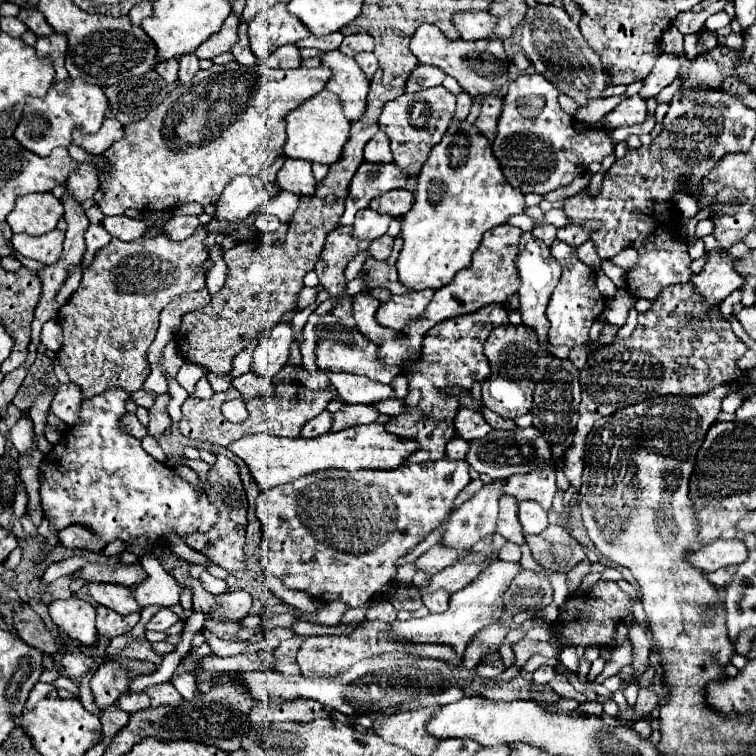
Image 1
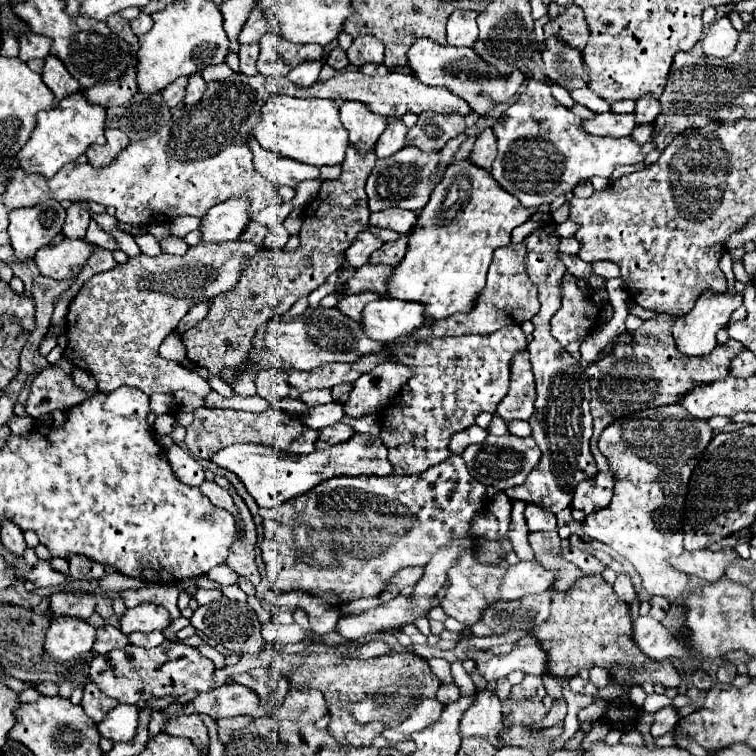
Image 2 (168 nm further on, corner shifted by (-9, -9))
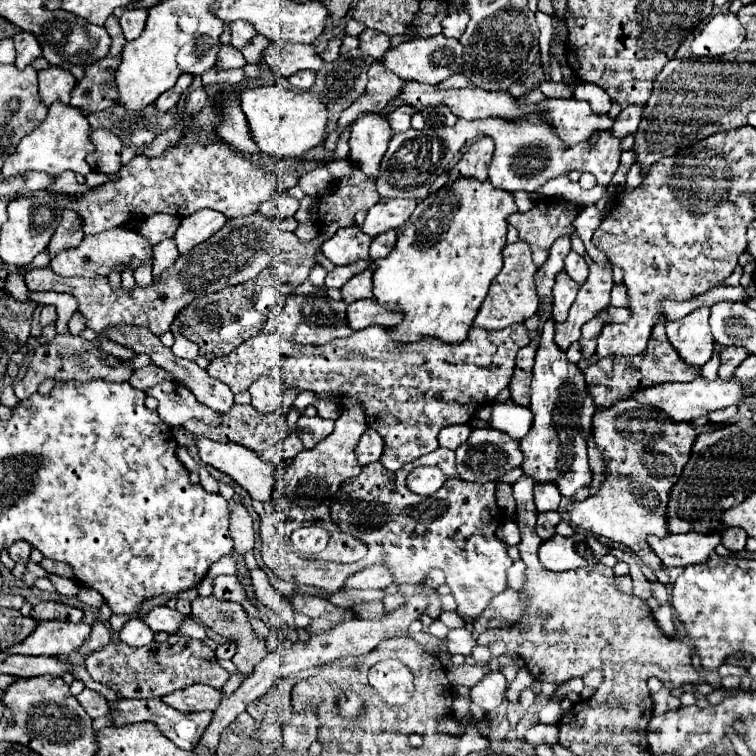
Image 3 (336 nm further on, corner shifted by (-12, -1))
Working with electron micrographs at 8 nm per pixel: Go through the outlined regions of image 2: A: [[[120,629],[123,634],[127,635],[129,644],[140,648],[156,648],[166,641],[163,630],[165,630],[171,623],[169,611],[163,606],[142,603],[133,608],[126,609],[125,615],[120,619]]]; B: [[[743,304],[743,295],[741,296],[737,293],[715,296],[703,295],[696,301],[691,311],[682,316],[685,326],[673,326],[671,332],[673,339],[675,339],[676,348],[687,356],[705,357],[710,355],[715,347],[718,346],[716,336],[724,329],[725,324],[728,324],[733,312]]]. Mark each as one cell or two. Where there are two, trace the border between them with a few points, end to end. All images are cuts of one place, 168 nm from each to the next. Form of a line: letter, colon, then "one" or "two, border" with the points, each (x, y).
A: two, border (162, 631), (153, 630), (145, 632), (136, 630), (131, 631), (127, 635)
B: one

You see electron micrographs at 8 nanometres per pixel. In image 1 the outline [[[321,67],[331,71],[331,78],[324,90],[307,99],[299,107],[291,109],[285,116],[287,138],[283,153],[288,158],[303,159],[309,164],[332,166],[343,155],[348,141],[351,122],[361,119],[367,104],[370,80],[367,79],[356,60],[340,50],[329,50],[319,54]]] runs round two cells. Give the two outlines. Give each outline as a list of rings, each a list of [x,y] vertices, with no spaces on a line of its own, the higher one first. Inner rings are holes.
[[[329,50],[319,54],[321,67],[331,71],[325,88],[337,95],[343,113],[349,122],[361,119],[367,104],[370,80],[367,79],[356,60],[340,50]]]
[[[326,88],[299,107],[291,109],[285,116],[285,124],[288,139],[284,143],[283,153],[288,158],[325,166],[332,166],[340,161],[351,131],[351,122],[345,118],[340,99]]]

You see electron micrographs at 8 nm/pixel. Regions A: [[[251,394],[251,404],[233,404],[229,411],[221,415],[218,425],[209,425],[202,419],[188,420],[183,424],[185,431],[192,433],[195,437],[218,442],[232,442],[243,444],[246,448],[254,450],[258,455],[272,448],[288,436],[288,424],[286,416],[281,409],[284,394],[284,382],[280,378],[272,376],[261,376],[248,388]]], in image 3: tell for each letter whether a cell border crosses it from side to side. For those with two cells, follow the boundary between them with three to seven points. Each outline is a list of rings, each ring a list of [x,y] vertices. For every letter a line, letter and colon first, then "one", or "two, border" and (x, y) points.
A: two, border (251, 402), (254, 407), (264, 413), (280, 409)

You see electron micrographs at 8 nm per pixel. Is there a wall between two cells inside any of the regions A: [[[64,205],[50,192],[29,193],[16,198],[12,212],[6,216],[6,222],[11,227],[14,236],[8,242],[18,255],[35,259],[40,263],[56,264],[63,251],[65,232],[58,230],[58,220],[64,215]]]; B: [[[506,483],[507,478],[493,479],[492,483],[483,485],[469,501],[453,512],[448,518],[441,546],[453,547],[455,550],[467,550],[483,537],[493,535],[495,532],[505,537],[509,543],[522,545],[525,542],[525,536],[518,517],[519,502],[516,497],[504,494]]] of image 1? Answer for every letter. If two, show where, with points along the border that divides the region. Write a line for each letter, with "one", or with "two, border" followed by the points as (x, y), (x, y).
A: two, border (56, 228), (38, 235), (30, 235), (25, 232), (14, 234)
B: two, border (503, 493), (498, 500), (498, 513), (495, 523), (496, 531)

